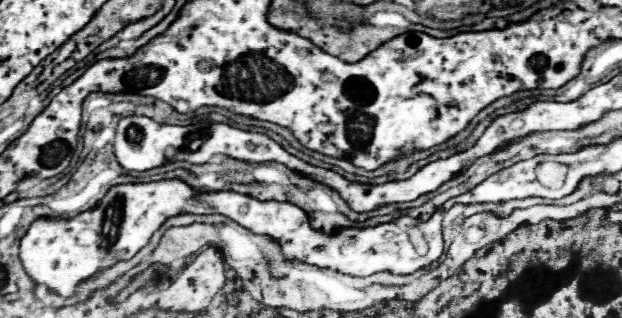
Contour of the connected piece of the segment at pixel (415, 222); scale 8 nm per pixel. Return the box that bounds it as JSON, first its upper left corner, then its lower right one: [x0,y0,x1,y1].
[20,178,444,298]

